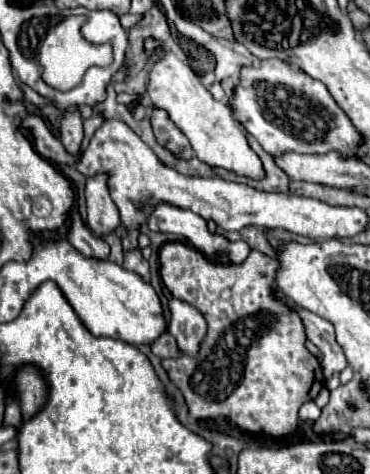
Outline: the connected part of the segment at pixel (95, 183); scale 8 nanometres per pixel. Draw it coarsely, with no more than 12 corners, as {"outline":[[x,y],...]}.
{"outline":[[89,178],[87,226],[97,236],[111,234],[119,210],[103,178]]}

